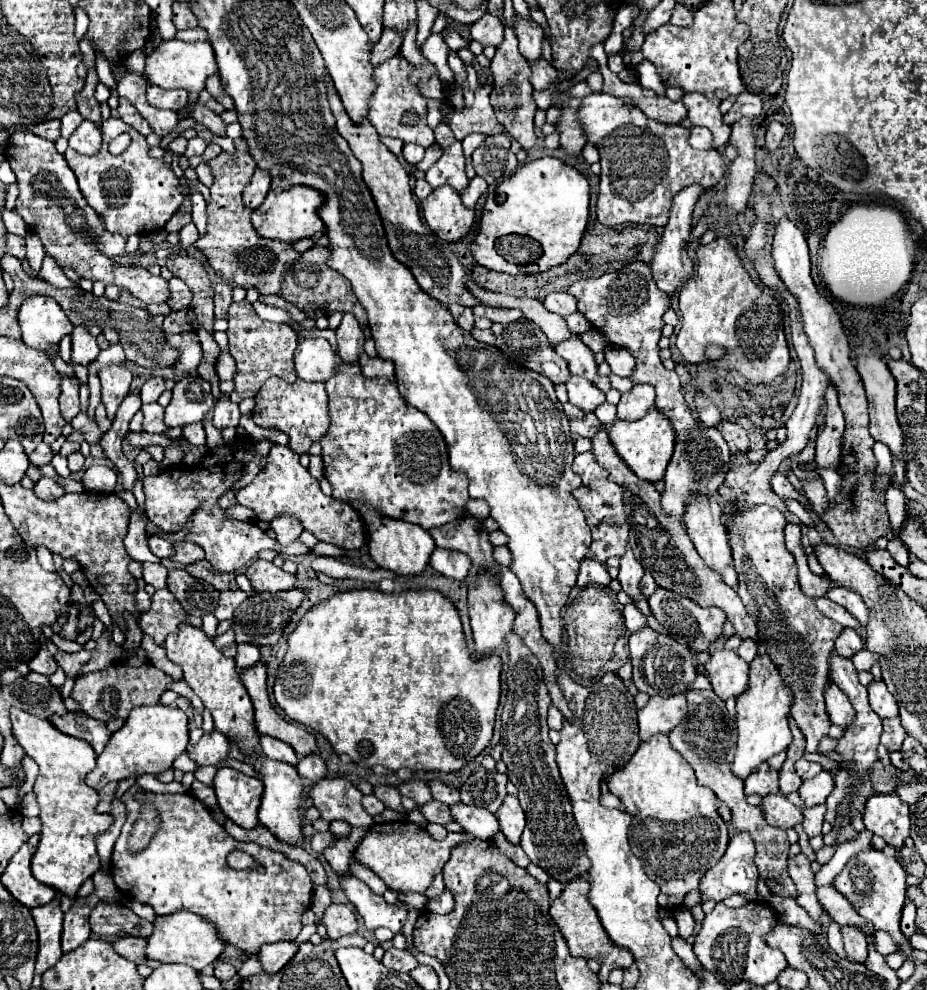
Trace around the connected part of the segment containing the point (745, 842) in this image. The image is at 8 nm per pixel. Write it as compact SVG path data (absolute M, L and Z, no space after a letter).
M738 832L730 838L728 850L726 854L720 858L720 862L710 868L702 882L700 882L700 892L702 892L702 900L716 900L722 902L724 898L732 896L732 894L744 894L746 900L756 900L756 884L758 884L758 868L754 864L754 844L752 838L748 836L748 832Z

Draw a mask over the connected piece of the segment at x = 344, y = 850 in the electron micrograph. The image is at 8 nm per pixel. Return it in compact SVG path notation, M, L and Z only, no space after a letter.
M353 827L350 836L338 838L338 840L332 844L332 848L326 848L326 850L324 850L324 858L328 860L328 864L332 866L332 870L334 870L338 876L350 874L350 856L352 856L352 850L356 848L356 844L362 840L366 832L366 828Z

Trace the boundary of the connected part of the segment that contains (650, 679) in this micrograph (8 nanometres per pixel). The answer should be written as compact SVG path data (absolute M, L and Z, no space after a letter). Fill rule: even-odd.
M644 626L640 632L630 634L628 648L630 648L630 662L634 666L632 682L640 692L646 692L648 696L684 694L688 690L688 686L694 682L694 678L698 674L698 666L704 666L710 660L708 652L694 654L694 652L690 652L688 646L680 644L672 636L652 630L650 626Z

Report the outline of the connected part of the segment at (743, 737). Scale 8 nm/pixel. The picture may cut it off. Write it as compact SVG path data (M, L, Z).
M756 656L750 664L750 682L748 692L736 700L736 726L738 726L738 748L734 762L730 764L732 774L740 780L746 780L760 764L776 756L778 752L786 750L792 742L792 734L788 728L786 714L790 712L792 696L788 696L788 688L782 684L778 668L772 664L772 660L764 656Z

